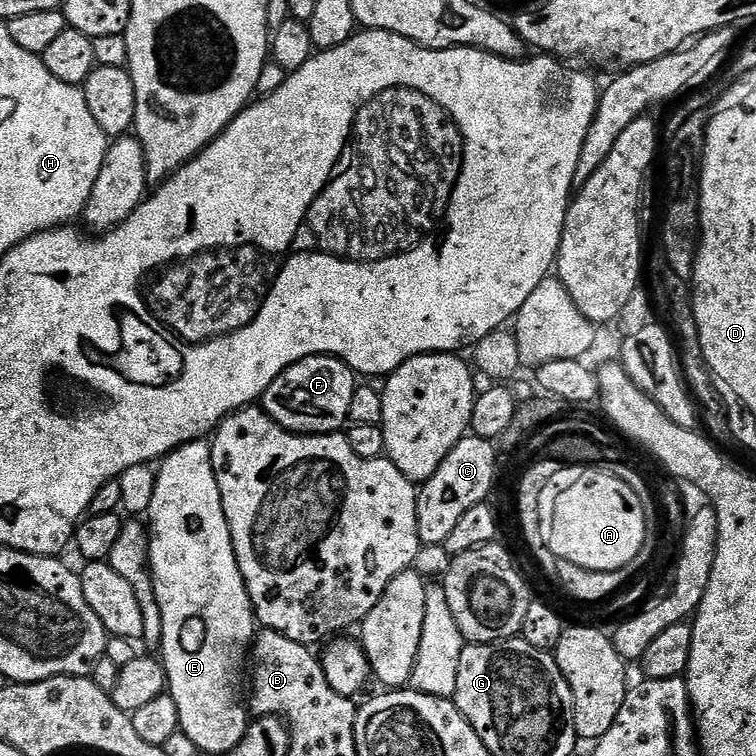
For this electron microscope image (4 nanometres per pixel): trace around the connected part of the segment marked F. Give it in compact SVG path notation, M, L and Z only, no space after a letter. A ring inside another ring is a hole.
M307 356L270 382L262 397L262 407L287 432L321 436L327 432L339 432L349 423L350 401L357 386L357 373L337 356Z

